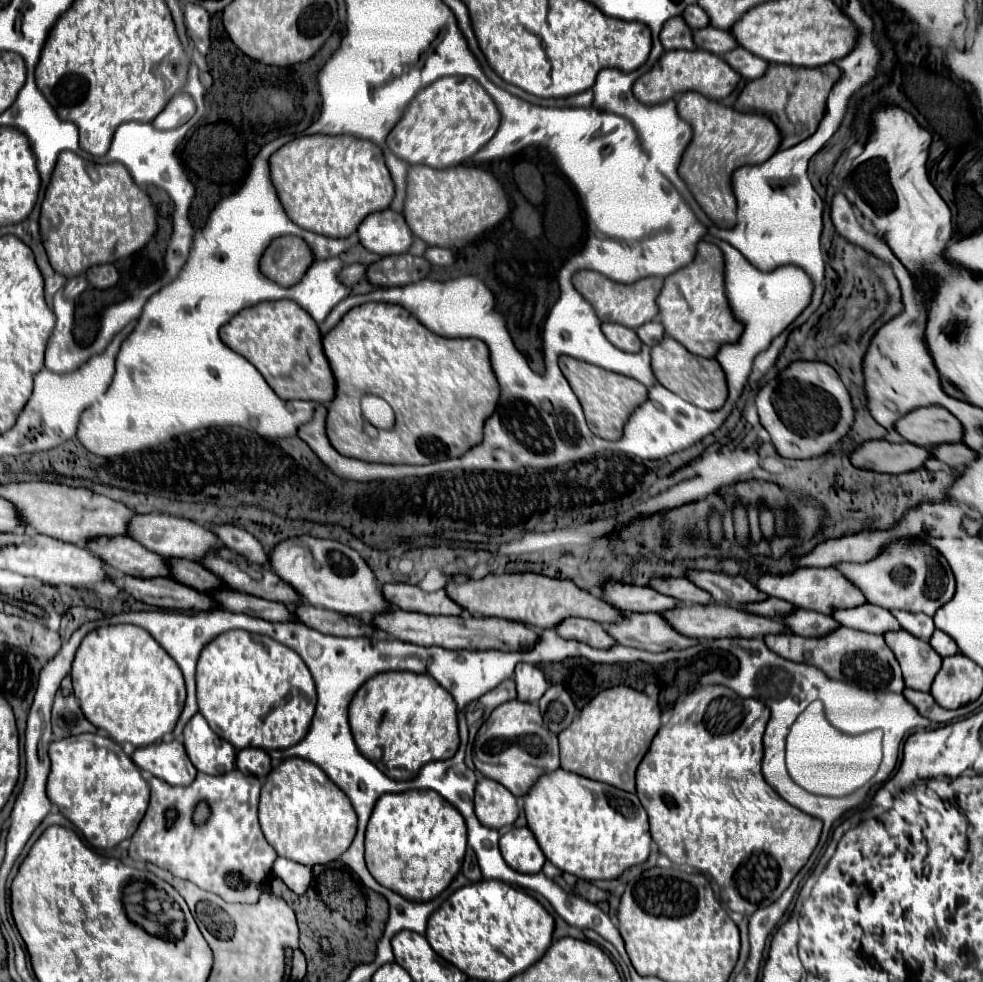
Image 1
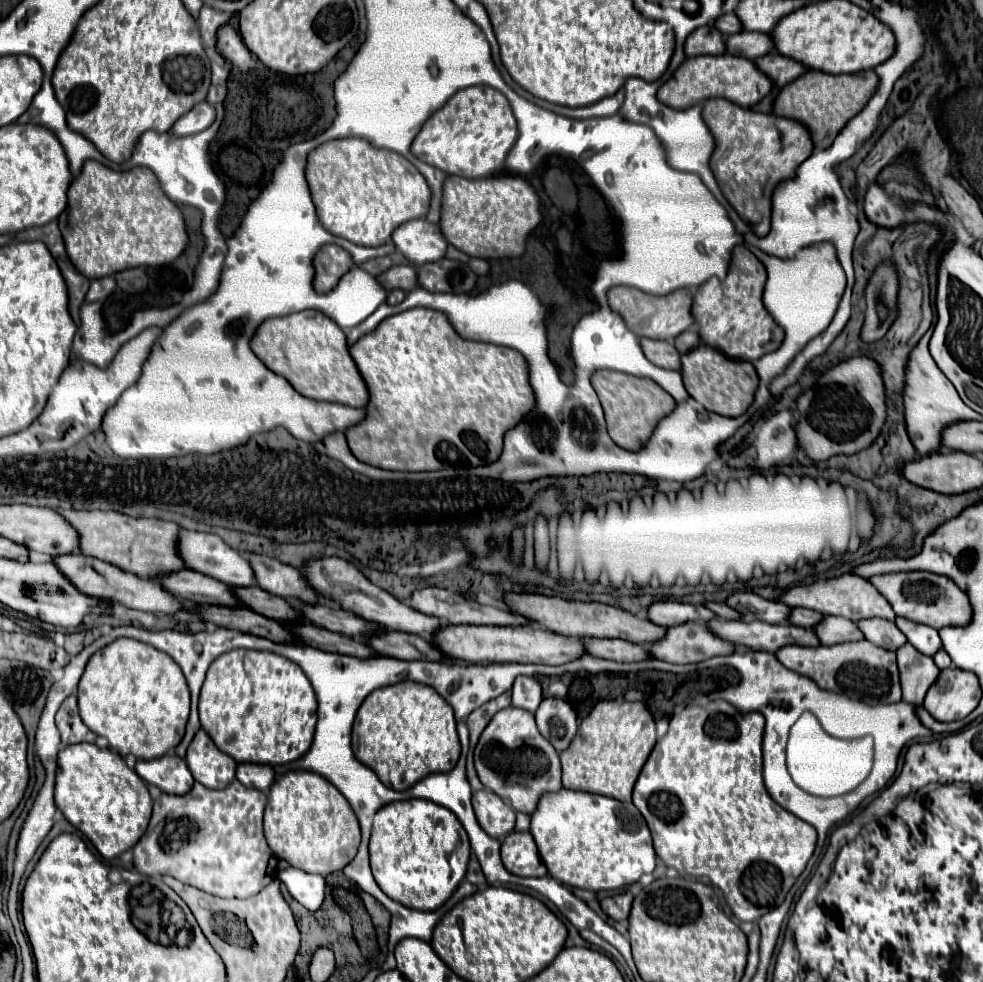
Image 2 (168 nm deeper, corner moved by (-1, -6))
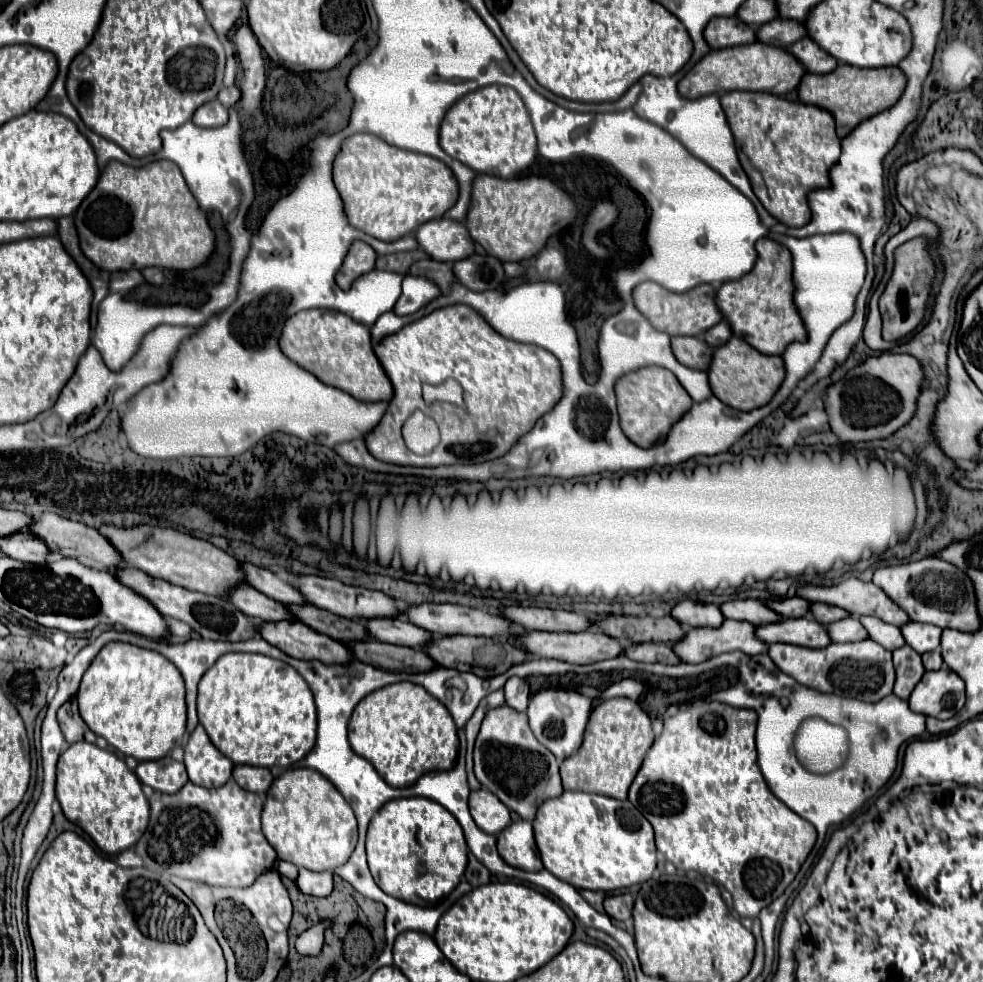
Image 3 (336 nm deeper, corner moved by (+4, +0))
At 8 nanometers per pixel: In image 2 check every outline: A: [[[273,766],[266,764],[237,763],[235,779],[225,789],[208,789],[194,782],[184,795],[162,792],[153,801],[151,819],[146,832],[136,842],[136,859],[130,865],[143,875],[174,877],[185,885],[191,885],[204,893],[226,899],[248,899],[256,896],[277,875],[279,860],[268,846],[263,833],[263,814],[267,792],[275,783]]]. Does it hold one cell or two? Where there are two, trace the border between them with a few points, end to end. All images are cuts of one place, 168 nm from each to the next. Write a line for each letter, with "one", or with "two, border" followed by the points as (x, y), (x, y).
A: two, border (235, 779), (248, 787), (258, 788), (266, 792)

